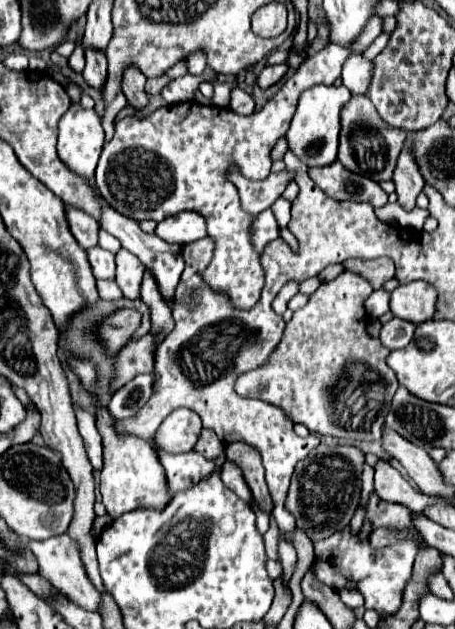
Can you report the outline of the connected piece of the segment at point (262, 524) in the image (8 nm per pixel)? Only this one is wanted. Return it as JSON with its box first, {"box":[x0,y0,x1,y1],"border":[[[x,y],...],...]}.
{"box":[251,498,269,535],"border":[[[254,498],[252,500],[251,507],[256,514],[257,529],[259,529],[259,533],[264,535],[269,528],[269,516],[259,509],[258,504]]]}

